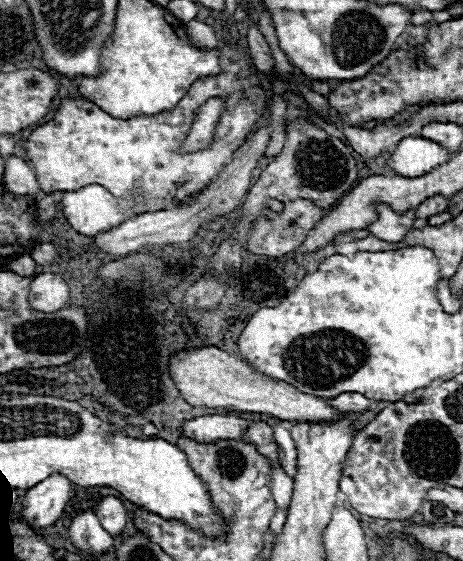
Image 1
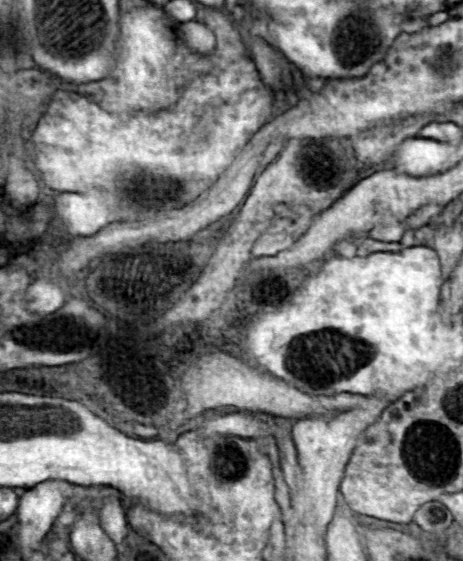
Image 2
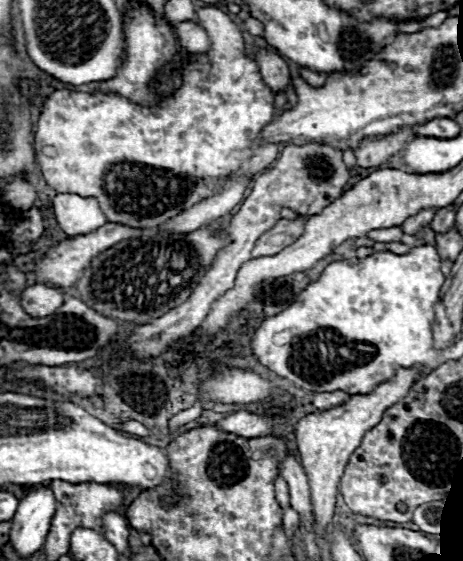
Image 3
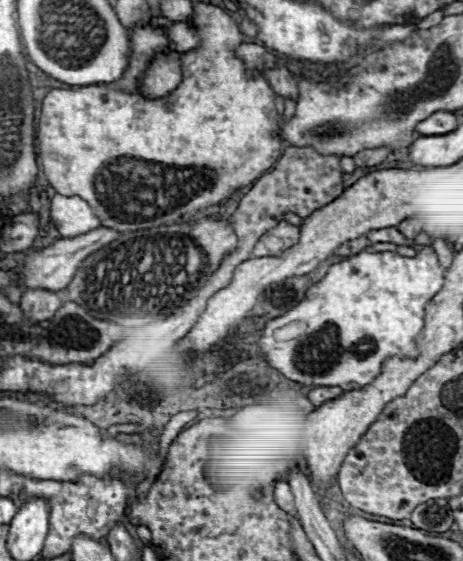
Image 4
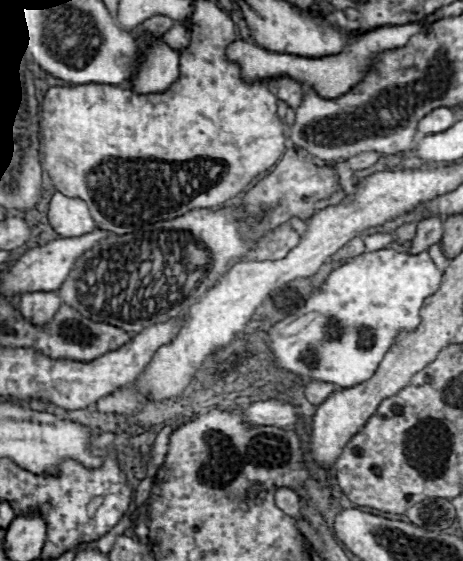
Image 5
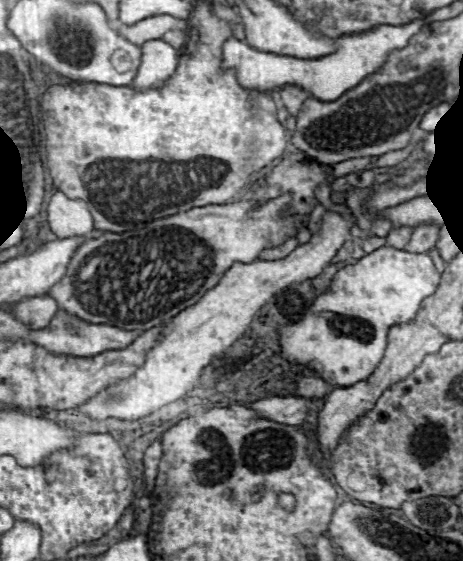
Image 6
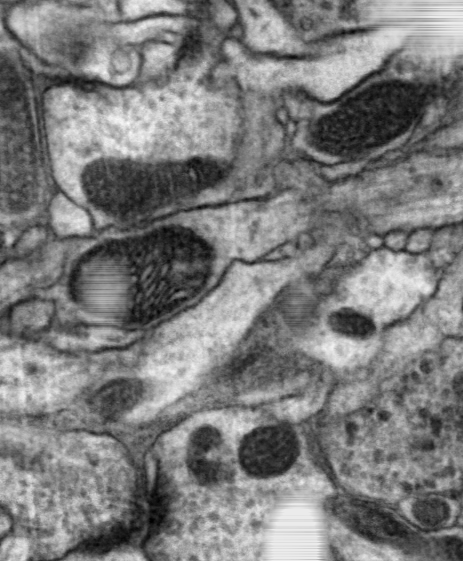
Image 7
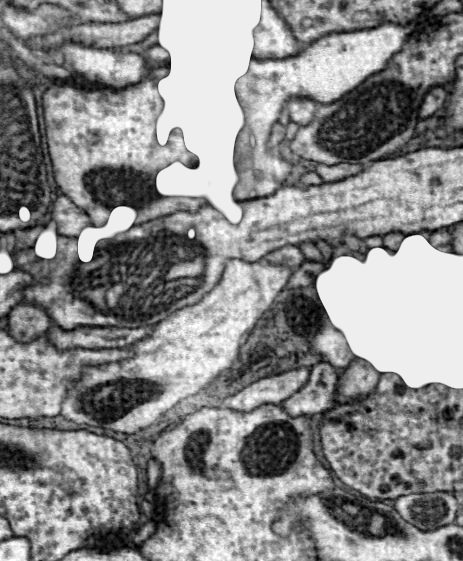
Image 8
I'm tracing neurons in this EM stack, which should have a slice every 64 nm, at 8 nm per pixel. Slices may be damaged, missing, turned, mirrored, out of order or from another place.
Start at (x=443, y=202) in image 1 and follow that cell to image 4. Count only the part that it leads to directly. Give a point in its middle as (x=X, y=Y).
(x=410, y=228)

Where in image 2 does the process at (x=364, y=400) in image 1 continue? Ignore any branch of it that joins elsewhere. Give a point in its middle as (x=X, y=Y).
(x=341, y=402)

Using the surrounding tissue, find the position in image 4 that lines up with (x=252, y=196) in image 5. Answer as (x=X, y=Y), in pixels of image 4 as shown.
(x=252, y=196)

